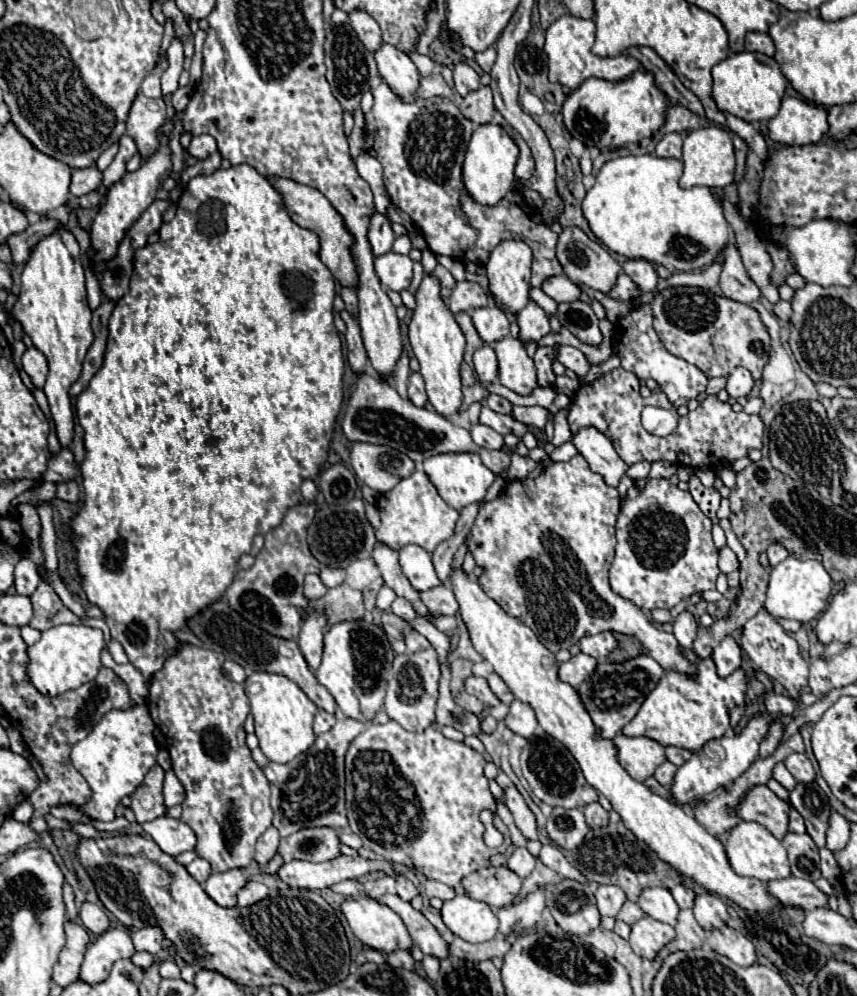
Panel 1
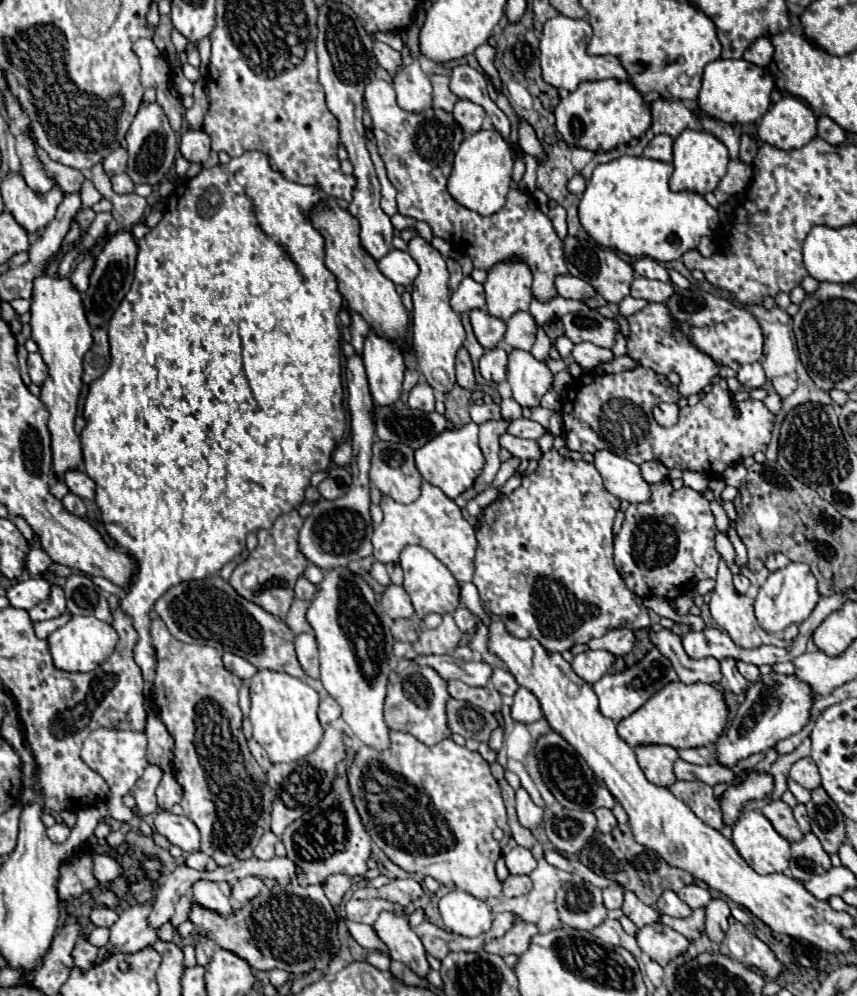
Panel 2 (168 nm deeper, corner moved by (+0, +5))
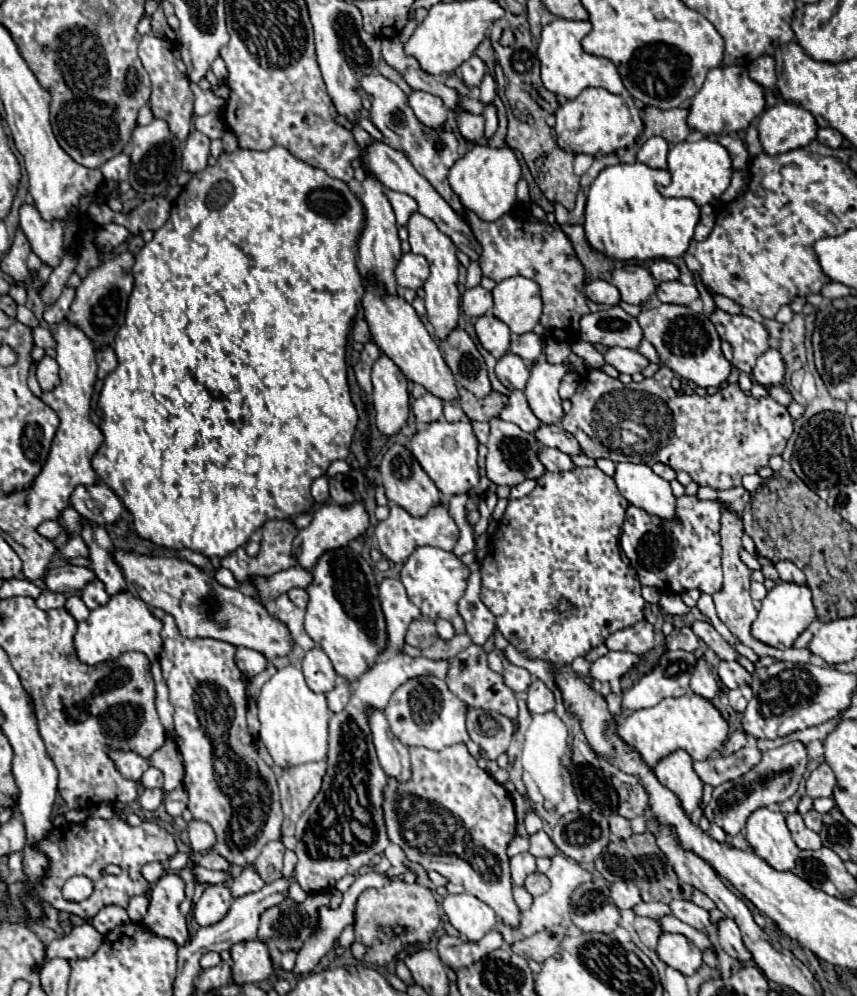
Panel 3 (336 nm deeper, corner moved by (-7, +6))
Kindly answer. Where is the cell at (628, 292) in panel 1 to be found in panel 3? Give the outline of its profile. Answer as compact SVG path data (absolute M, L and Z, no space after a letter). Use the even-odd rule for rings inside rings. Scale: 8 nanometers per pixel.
M680 280L674 282L662 282L656 290L656 296L660 302L668 302L668 304L682 304L688 306L690 302L694 302L696 298L700 298L700 292L694 284L686 286Z

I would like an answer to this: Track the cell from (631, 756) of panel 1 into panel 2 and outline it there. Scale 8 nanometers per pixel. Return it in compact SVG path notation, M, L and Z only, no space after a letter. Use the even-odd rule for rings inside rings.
M637 745L635 747L637 763L645 777L661 787L667 787L675 781L673 763L679 757L677 751L669 745Z

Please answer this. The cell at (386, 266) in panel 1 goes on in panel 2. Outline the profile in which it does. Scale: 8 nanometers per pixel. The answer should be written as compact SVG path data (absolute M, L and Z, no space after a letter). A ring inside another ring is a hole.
M391 249L383 259L379 259L377 265L387 279L403 287L411 285L419 273L419 267L413 261L413 257L407 251L399 251L399 249Z

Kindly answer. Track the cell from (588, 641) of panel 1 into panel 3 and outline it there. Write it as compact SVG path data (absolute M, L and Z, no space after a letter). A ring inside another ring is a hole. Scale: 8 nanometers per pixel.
M636 622L632 628L614 632L606 640L608 650L626 650L634 654L646 654L654 648L654 628L650 622Z

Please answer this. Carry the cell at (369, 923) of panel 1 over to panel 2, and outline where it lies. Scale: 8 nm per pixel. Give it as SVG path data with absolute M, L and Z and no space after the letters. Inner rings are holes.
M383 911L373 923L373 931L389 947L391 959L409 965L419 977L429 973L427 953L405 917L393 911Z

